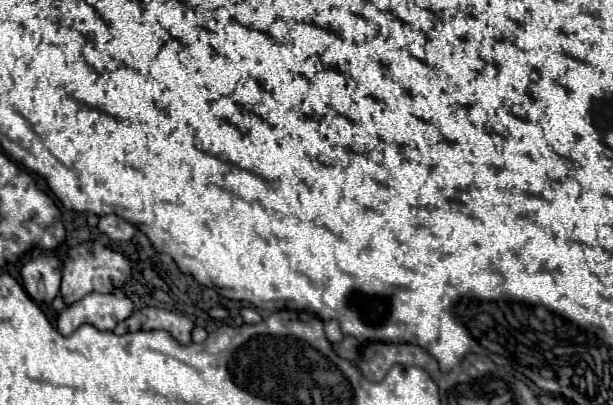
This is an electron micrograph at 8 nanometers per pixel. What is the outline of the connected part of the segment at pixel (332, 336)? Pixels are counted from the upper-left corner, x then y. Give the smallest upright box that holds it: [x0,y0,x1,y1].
[324,321,344,343]

